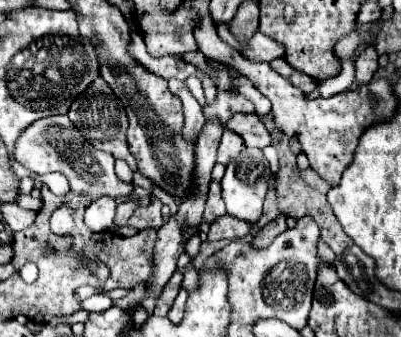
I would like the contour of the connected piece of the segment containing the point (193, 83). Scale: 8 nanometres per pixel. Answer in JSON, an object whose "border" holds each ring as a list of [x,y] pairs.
{"border":[[[190,76],[188,79],[185,80],[185,84],[186,86],[188,86],[193,96],[196,97],[199,104],[201,106],[205,105],[206,99],[201,81],[195,76]]]}

